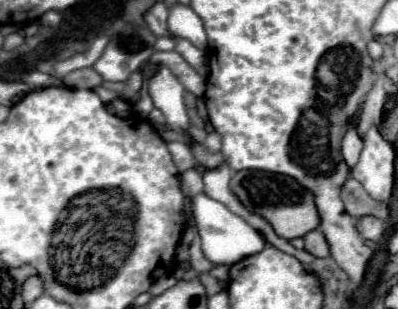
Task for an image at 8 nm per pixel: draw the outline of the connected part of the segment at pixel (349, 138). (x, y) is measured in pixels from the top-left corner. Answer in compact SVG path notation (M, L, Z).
M352 127L352 129L344 135L344 141L342 141L342 155L344 155L344 159L346 159L346 163L348 163L350 167L356 165L356 161L358 161L358 157L360 157L360 151L362 151L362 139L358 137L356 129Z

